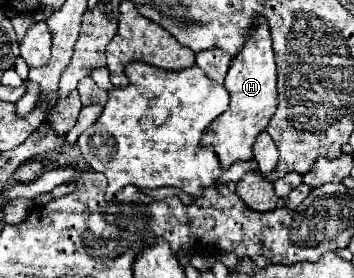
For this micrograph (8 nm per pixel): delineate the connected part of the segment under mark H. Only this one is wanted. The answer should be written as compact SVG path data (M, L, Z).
M259 19L251 37L245 41L241 53L231 61L229 73L225 77L225 89L231 95L229 109L219 115L203 133L201 145L211 145L219 157L221 171L227 171L235 161L251 161L253 145L261 131L267 129L275 109L277 109L277 67L275 53L271 49L269 25L265 19Z

